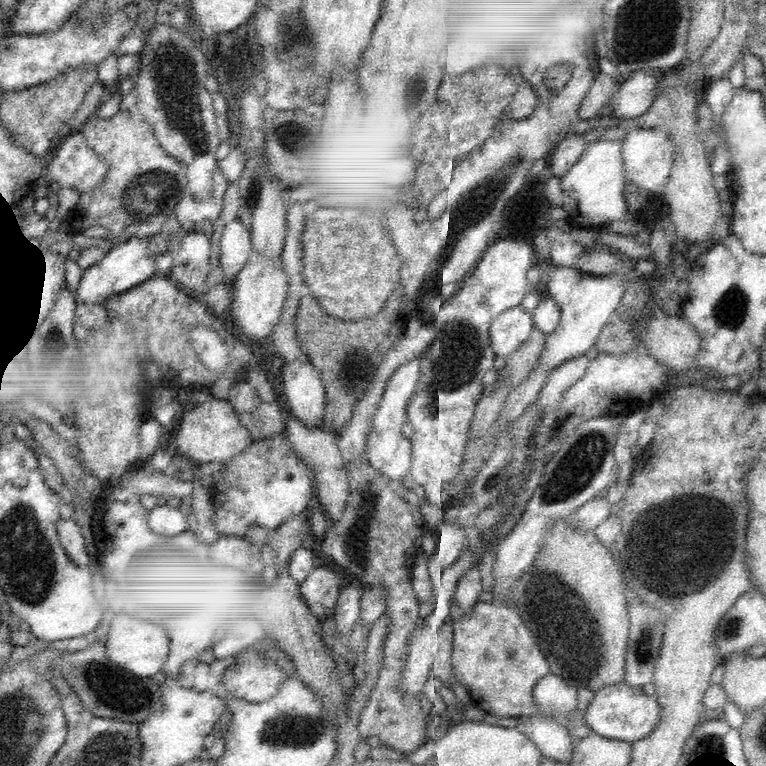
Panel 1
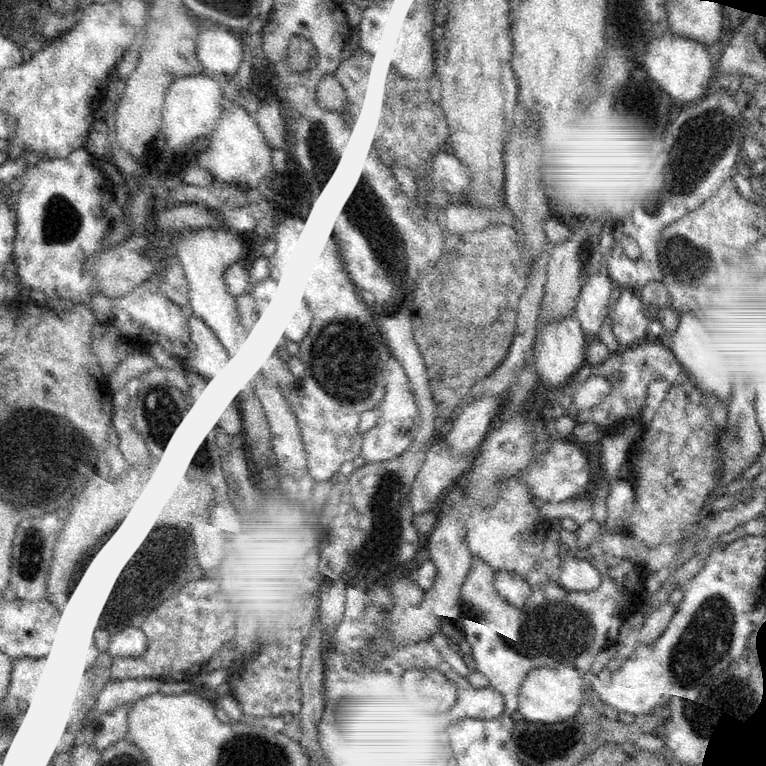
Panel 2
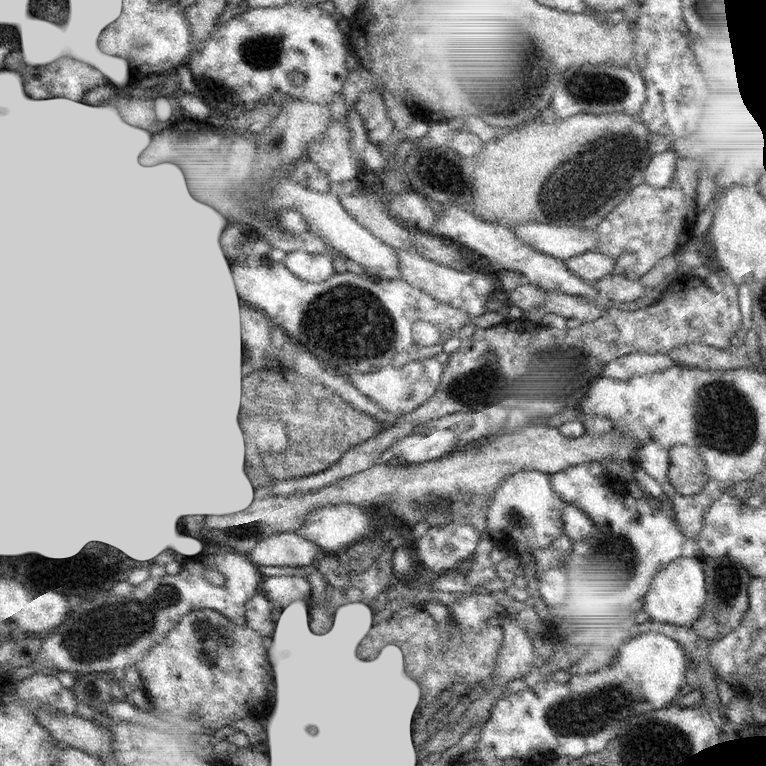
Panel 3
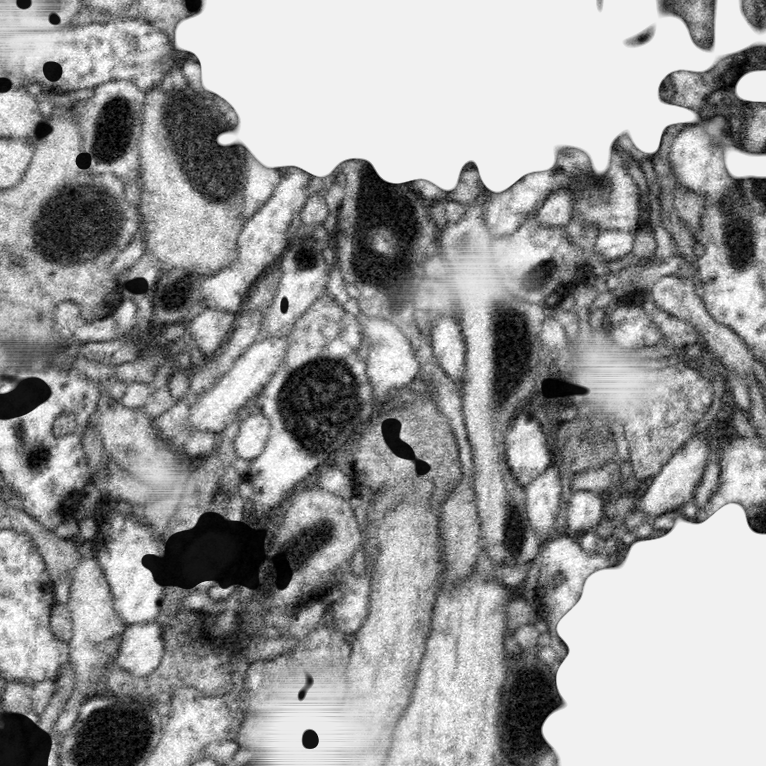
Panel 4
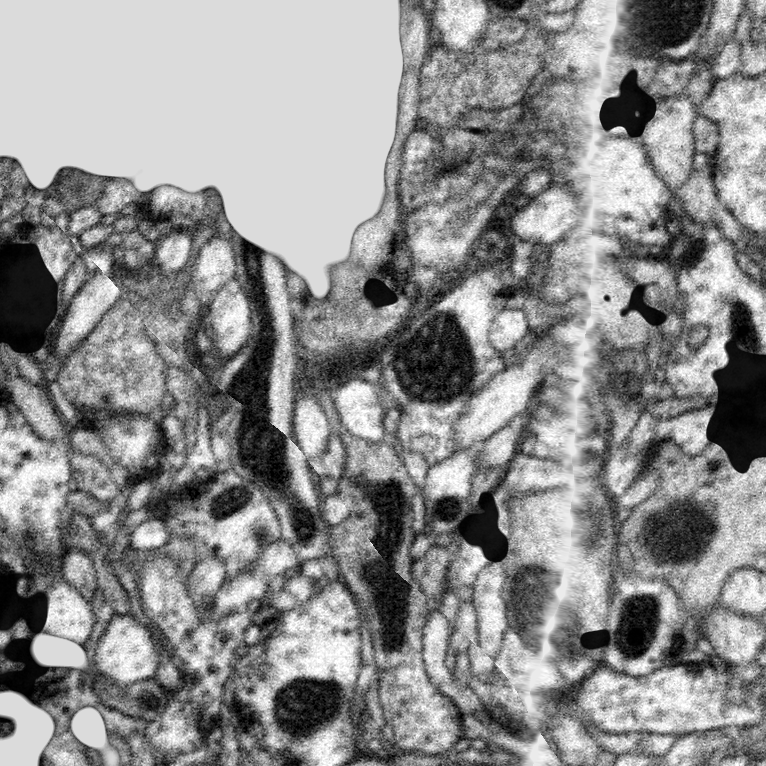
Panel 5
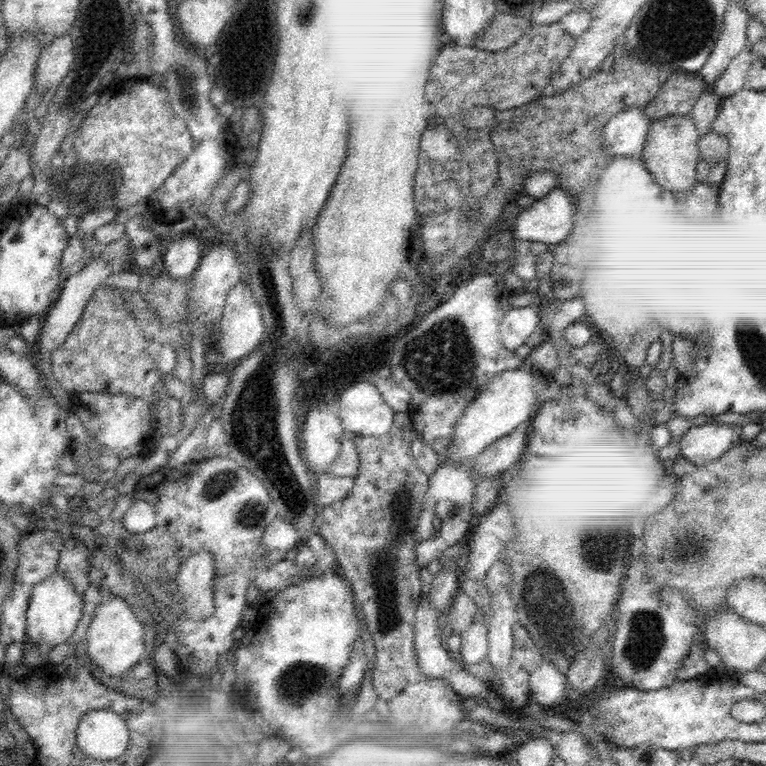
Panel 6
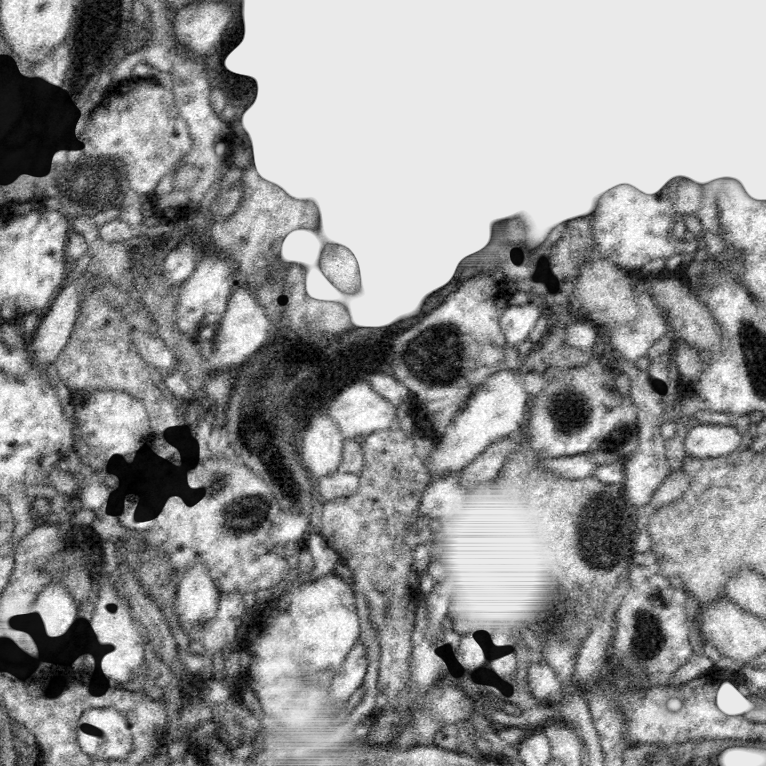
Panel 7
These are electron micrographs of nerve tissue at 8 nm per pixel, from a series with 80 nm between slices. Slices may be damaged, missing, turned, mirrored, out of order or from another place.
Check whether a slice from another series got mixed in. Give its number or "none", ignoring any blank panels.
none

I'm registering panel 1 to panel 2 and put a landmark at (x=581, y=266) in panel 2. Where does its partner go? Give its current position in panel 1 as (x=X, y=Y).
(x=255, y=224)

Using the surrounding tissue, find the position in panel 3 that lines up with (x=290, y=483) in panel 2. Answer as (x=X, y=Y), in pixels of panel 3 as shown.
(x=479, y=288)

